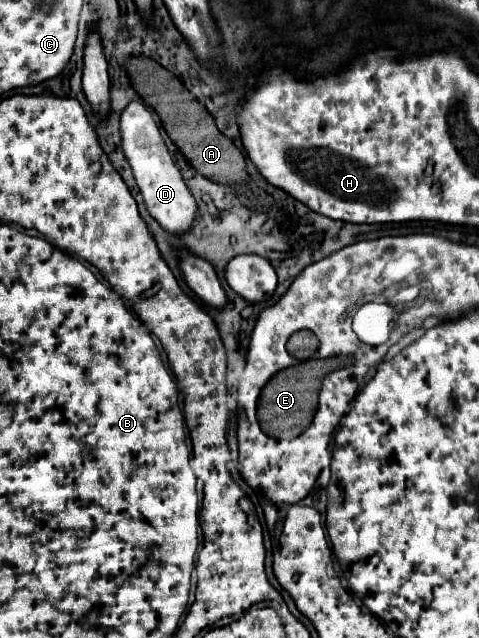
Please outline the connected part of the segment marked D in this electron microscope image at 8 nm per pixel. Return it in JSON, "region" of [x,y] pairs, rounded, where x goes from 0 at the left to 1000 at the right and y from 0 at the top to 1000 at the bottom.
{"region":[[[273,160],[257,172],[253,229],[257,229],[261,248],[269,251],[278,263],[278,276],[299,304],[311,335],[340,354],[340,361],[349,361],[361,370],[386,370],[390,364],[399,364],[399,351],[407,348],[407,339],[411,339],[411,317],[399,298],[390,295],[390,288],[382,285],[374,263],[361,257],[361,248],[336,216],[336,207],[299,160]]]}

